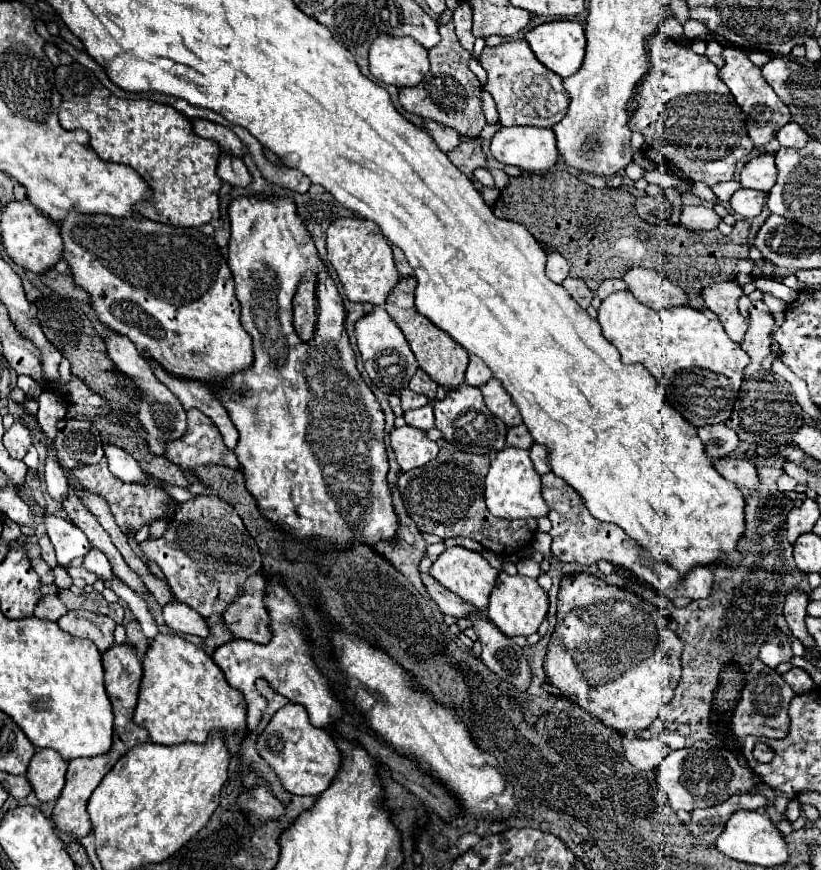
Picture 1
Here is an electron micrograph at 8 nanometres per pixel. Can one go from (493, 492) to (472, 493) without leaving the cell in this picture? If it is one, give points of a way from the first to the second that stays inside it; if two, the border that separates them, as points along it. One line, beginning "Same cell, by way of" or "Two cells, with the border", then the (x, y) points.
Two cells, with the border (491, 458), (491, 465), (484, 481), (485, 487), (483, 488), (488, 511), (494, 517), (502, 519), (537, 519)

